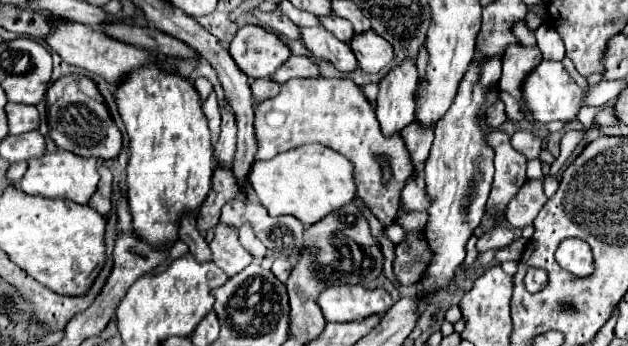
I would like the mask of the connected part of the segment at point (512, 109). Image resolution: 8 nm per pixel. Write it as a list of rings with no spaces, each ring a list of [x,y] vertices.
[[[501,92],[501,100],[503,100],[503,104],[505,104],[505,114],[507,114],[507,118],[513,120],[513,122],[521,122],[523,114],[521,114],[521,110],[519,110],[519,102],[517,102],[515,98],[511,98],[507,92]]]

